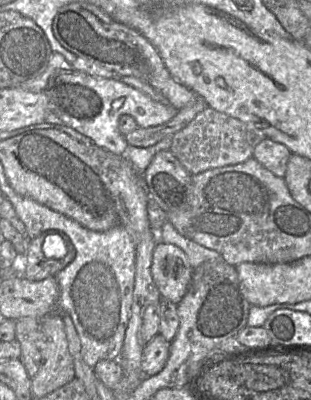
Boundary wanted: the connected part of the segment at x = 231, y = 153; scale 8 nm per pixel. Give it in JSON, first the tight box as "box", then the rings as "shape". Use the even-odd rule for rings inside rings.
{"box":[170,107,265,175],"shape":[[[207,107],[185,128],[173,136],[170,150],[191,175],[196,175],[210,169],[236,165],[247,161],[252,158],[255,147],[265,138],[264,133],[253,124],[243,122]]]}

